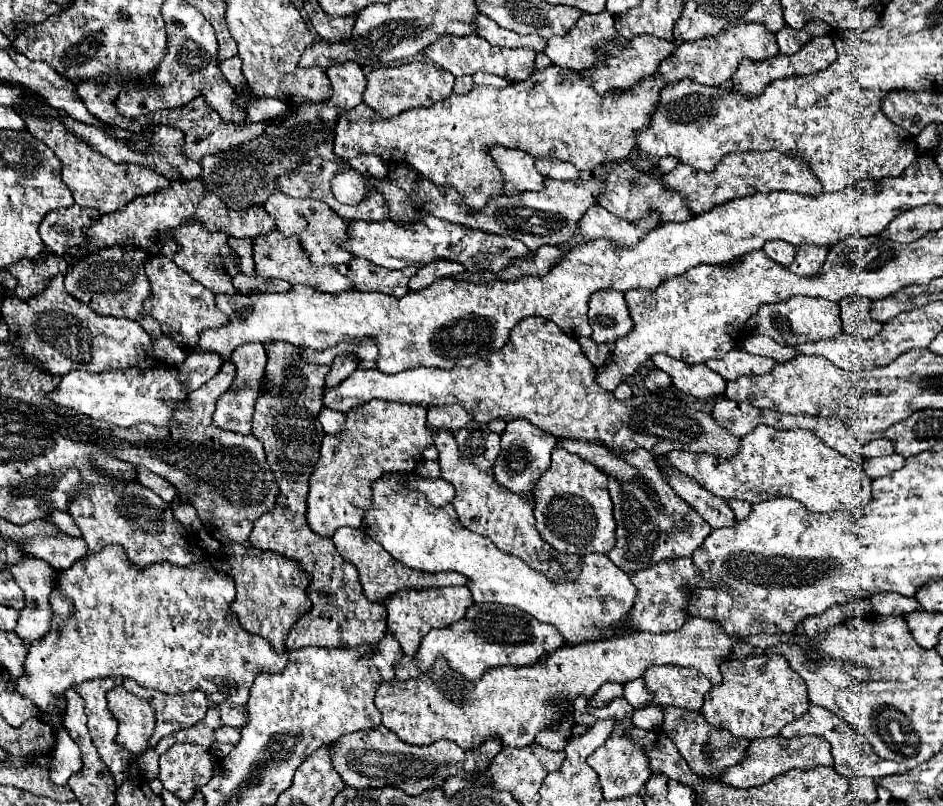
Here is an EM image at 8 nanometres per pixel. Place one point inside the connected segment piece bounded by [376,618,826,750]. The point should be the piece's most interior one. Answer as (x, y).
(515, 703)

